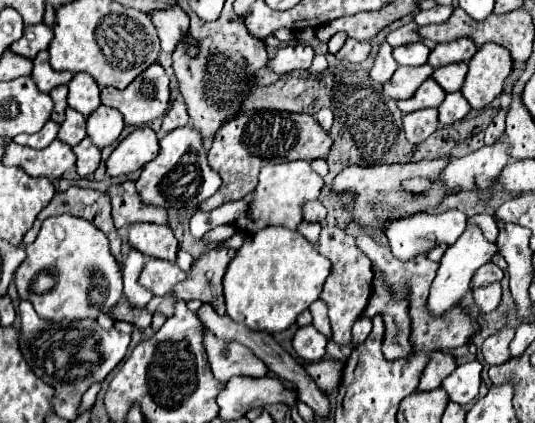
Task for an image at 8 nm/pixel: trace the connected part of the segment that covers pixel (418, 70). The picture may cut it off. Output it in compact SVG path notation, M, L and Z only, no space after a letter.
M424 64L424 66L416 66L416 68L406 68L400 66L394 76L390 78L390 82L384 84L384 94L394 98L394 100L406 100L410 98L424 80L428 80L432 76L432 66Z

